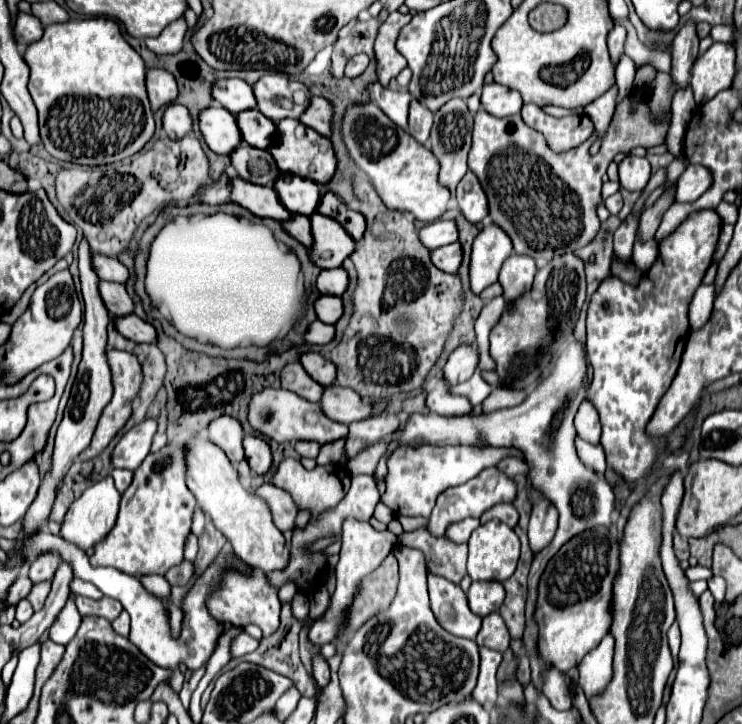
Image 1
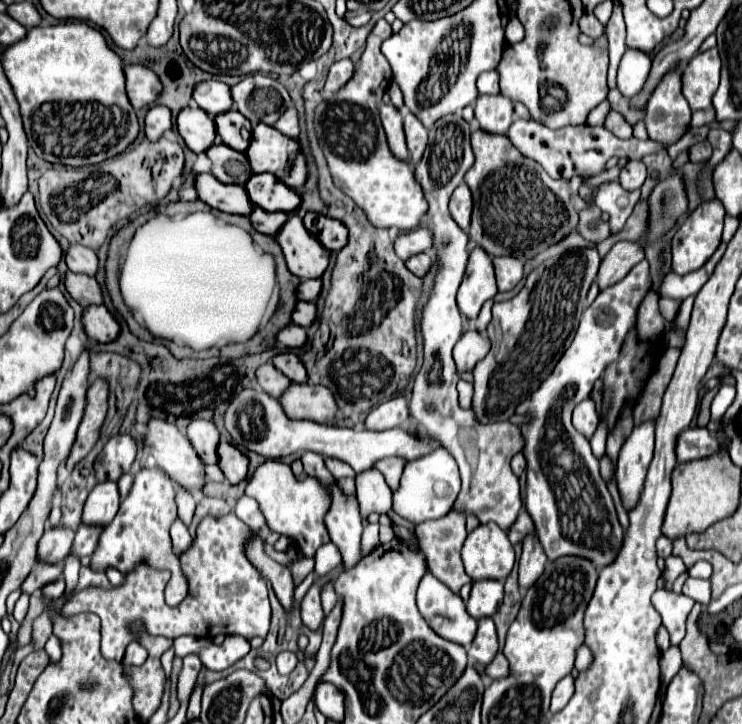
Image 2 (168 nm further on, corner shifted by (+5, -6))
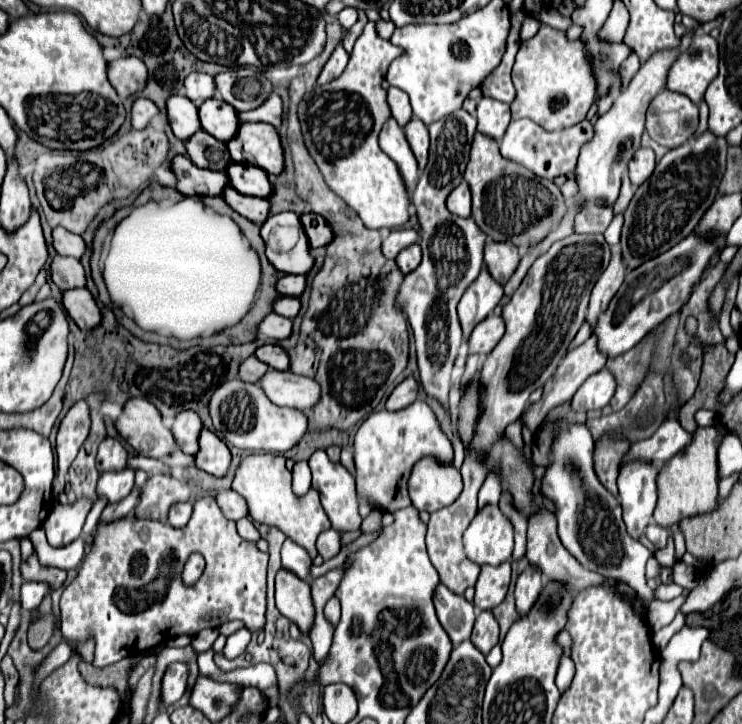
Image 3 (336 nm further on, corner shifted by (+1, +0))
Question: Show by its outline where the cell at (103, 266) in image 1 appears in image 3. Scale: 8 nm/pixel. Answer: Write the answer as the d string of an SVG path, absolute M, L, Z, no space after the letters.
M57 226L57 228L53 228L53 248L57 250L59 256L81 258L85 252L85 242L81 236Z

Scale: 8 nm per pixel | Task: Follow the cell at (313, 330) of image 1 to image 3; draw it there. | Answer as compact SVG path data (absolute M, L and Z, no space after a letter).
M273 312L267 314L259 326L257 326L257 336L259 336L259 344L261 342L279 342L281 338L287 338L291 334L291 320L289 318L281 318L275 316Z

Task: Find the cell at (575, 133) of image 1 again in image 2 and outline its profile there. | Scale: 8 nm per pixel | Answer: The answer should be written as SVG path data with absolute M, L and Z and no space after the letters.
M521 118L511 124L507 136L511 138L511 142L515 142L515 146L521 150L523 156L539 162L551 178L573 178L577 174L595 176L605 168L611 156L641 160L645 154L657 154L659 150L667 148L655 140L637 140L637 138L621 140L603 126L577 124L577 126L565 126L559 130L551 130L549 126L541 122L521 120Z

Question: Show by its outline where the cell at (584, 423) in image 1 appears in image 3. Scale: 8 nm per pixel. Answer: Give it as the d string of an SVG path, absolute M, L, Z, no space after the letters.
M607 368L595 372L575 392L575 396L573 396L573 410L575 412L601 410L603 406L609 404L611 396L615 394L615 388L617 388L615 376Z

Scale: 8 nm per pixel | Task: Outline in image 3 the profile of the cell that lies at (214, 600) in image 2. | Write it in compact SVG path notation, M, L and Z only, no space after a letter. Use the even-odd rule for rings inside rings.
M203 496L203 498L197 498L193 502L193 516L191 520L183 526L183 528L173 528L171 524L163 524L159 520L151 520L151 518L135 518L135 516L127 516L127 518L119 518L115 522L109 522L109 524L97 524L95 528L95 536L93 536L93 544L91 544L91 552L85 554L83 562L79 564L77 568L77 576L73 582L69 582L63 590L63 596L61 596L61 632L63 632L63 638L65 640L71 640L73 644L79 644L79 642L85 642L89 638L95 640L95 654L93 654L93 666L97 668L105 668L105 666L111 666L115 662L119 662L121 658L125 656L137 656L137 654L143 654L143 652L149 652L153 650L155 646L159 646L163 640L171 640L171 638L177 638L179 634L187 634L187 636L197 636L201 630L205 628L219 628L221 624L229 622L229 620L243 620L245 626L255 632L255 630L261 630L265 626L265 576L267 576L267 554L259 552L255 548L255 542L247 542L243 540L239 534L237 534L237 528L235 528L235 522L227 520L219 508L215 508L215 498L213 496ZM193 552L201 552L207 566L205 566L205 572L201 574L201 578L191 584L191 586L185 586L183 580L181 580L181 572L183 572L183 564L187 562L189 554Z

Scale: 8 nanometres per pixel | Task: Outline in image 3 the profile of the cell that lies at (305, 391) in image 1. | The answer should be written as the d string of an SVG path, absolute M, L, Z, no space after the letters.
M249 356L239 364L239 378L243 382L257 382L263 372L267 372L267 364L259 362L255 356Z

